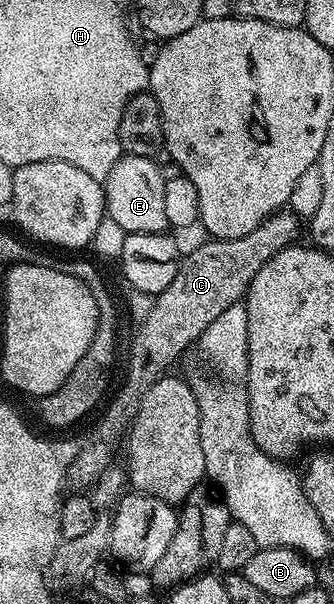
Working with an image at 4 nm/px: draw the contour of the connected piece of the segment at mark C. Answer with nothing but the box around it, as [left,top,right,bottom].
[116,210,298,422]

